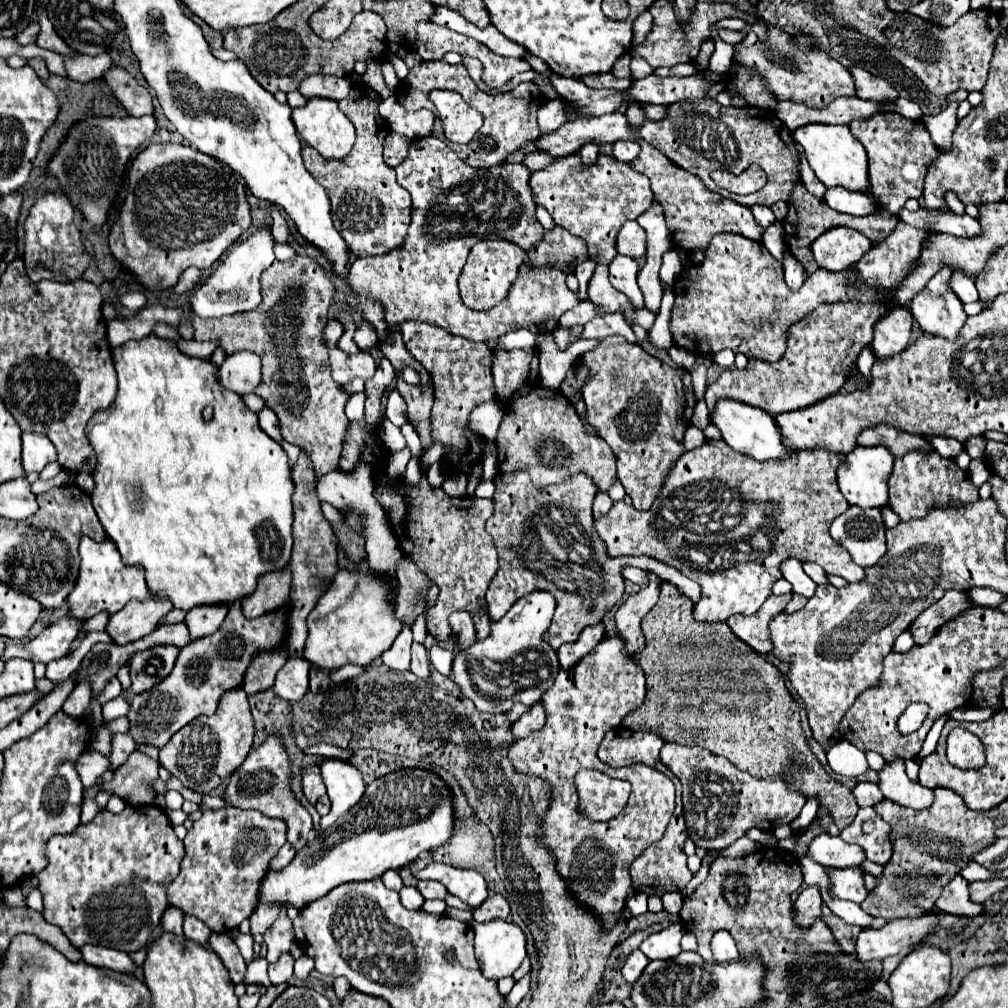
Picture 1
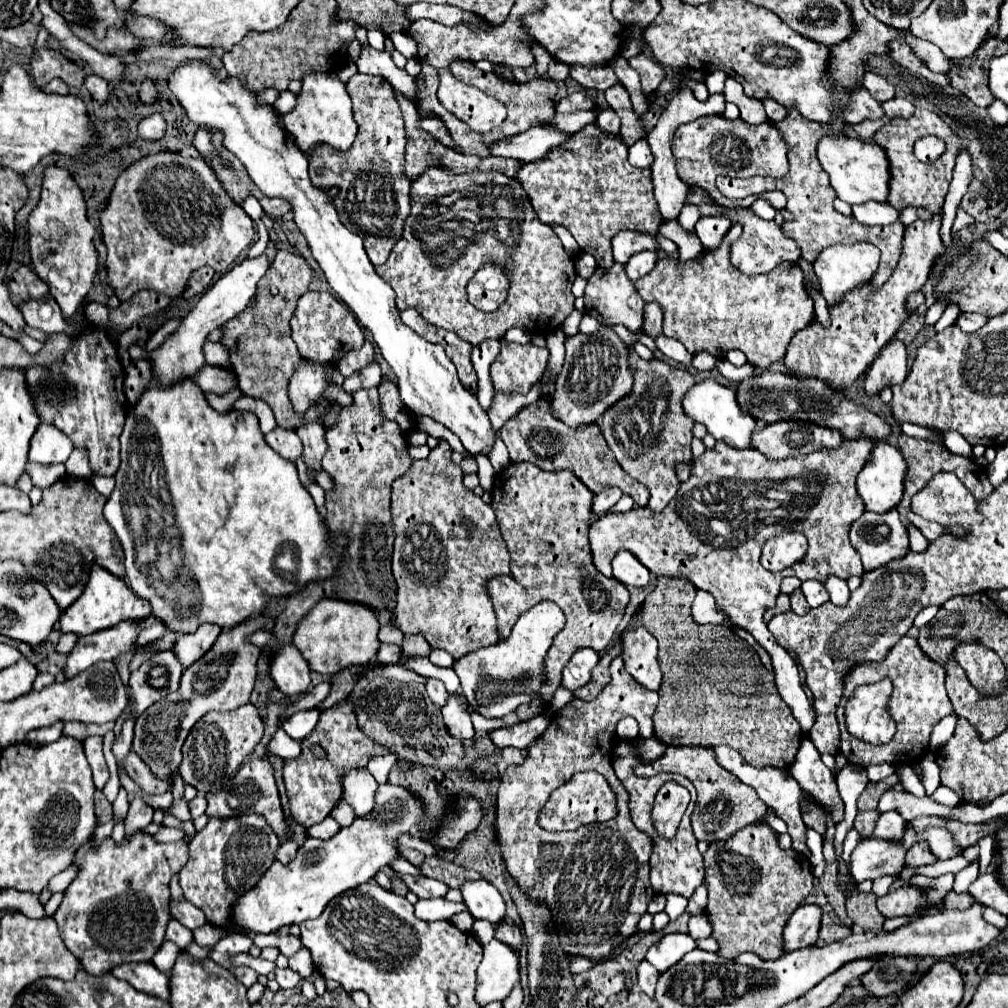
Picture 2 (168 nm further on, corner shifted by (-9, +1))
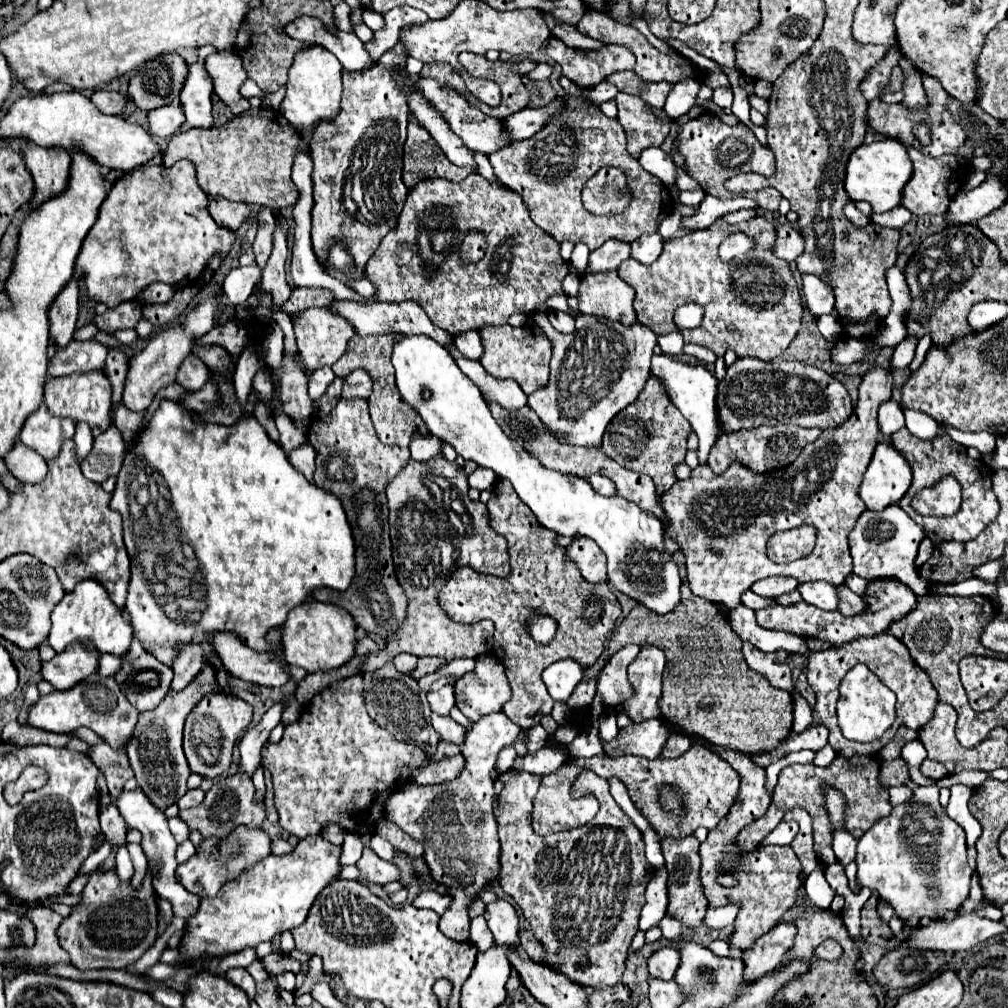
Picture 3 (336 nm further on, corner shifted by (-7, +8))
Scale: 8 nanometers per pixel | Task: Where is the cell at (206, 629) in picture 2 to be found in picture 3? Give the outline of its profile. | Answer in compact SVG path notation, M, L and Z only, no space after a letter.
M179 644L179 648L179 658L173 664L173 692L181 692L203 668L203 650L199 644Z

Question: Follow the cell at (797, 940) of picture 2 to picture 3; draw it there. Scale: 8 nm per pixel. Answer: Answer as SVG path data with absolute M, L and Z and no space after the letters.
M781 922L757 938L751 948L743 950L739 956L745 964L743 982L751 984L779 968L783 956L787 954L787 948L791 946L791 940L795 940L795 928L791 928L791 922Z

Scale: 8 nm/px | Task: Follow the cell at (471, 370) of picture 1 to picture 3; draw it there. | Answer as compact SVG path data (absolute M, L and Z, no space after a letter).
M333 300L331 304L331 312L335 312L337 316L345 318L355 334L359 336L381 336L381 334L391 334L391 332L401 332L401 334L423 334L433 338L439 344L449 344L453 342L453 336L449 332L443 332L441 328L435 328L435 324L431 324L429 316L419 308L419 304L411 304L411 302L403 302L403 304L379 304L375 300L367 300L365 304L359 302L347 302L347 300Z

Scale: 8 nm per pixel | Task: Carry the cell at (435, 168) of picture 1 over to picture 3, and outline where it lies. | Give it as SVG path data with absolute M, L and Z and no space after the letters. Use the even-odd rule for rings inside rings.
M469 174L463 184L431 178L421 180L415 190L409 190L397 228L381 240L365 266L365 274L377 288L377 302L413 300L427 312L435 326L457 336L461 332L479 330L487 324L507 324L511 314L521 312L533 316L535 312L547 312L545 300L553 294L563 294L561 280L569 274L569 268L559 256L559 244L555 244L551 236L539 232L539 226L531 222L523 200L515 192L499 184L489 184L479 174ZM467 228L481 228L489 244L487 256L475 264L459 264L459 240Z

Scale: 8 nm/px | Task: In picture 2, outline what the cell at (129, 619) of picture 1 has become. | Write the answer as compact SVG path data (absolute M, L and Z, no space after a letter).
M149 615L139 621L129 619L119 623L117 627L109 627L105 631L97 631L93 635L81 637L65 663L67 679L75 677L77 673L85 671L87 667L91 667L101 659L117 659L119 655L131 651L139 633L145 627L151 627L153 623L155 623L155 617Z

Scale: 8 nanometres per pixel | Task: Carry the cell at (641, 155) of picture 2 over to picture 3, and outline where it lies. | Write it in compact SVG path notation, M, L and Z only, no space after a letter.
M653 146L643 150L639 164L655 178L659 178L665 186L673 188L677 184L677 172L675 172L675 164L671 160L671 156L667 152L663 152L661 148Z

